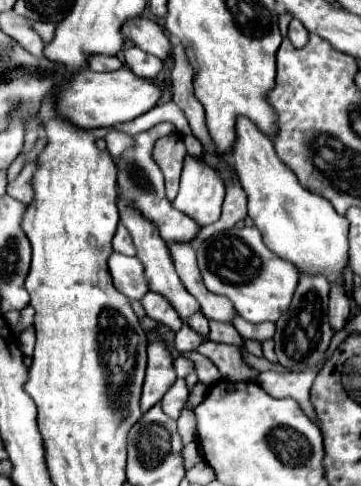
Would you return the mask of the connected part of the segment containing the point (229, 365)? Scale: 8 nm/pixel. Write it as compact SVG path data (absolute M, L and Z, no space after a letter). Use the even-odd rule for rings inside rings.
M205 341L199 345L197 353L205 355L215 363L223 379L229 381L255 381L257 373L249 369L241 357L241 347L235 345L225 345L225 343L215 343L215 341Z

